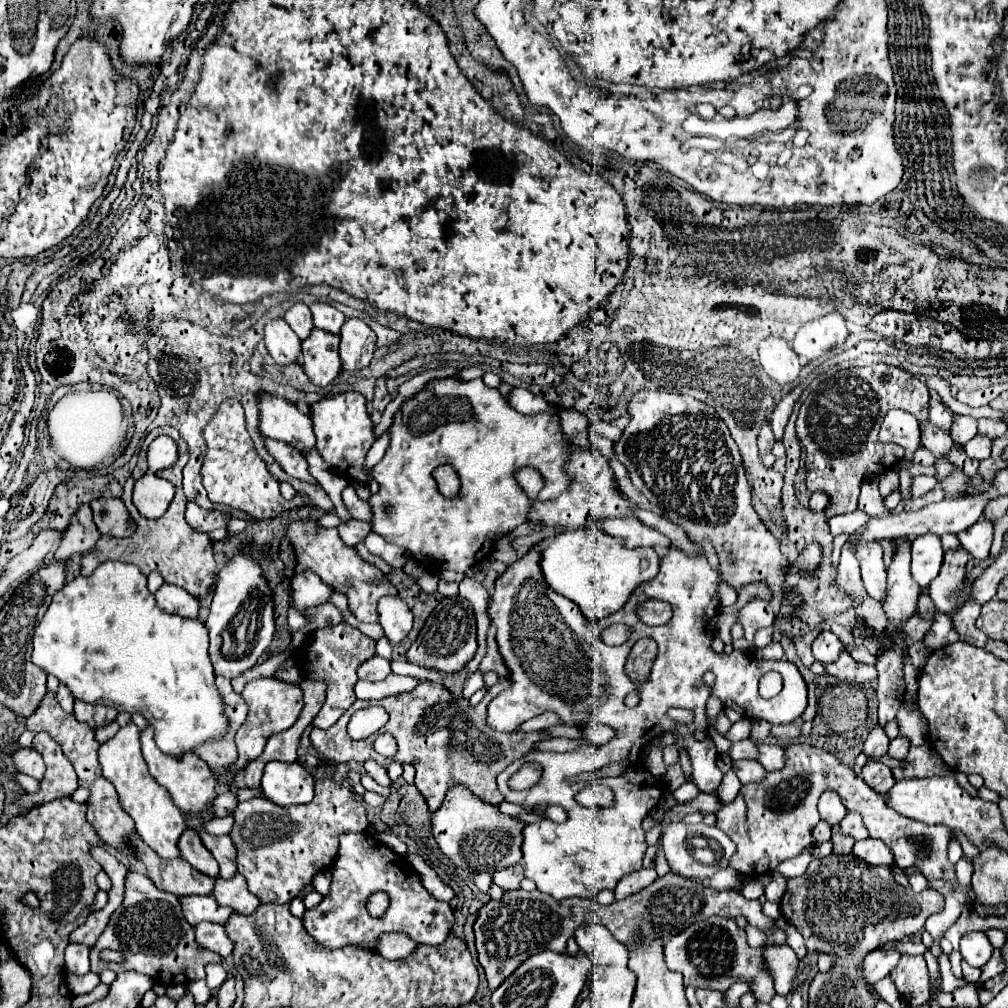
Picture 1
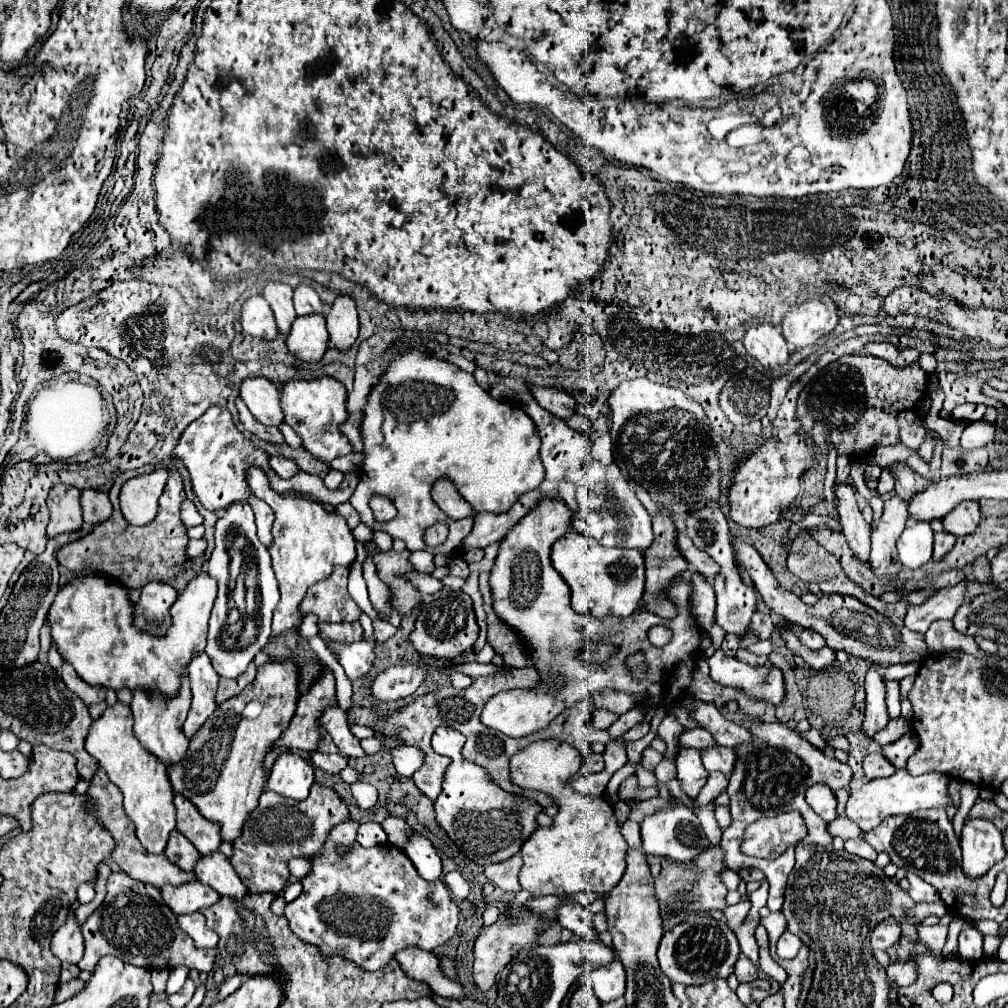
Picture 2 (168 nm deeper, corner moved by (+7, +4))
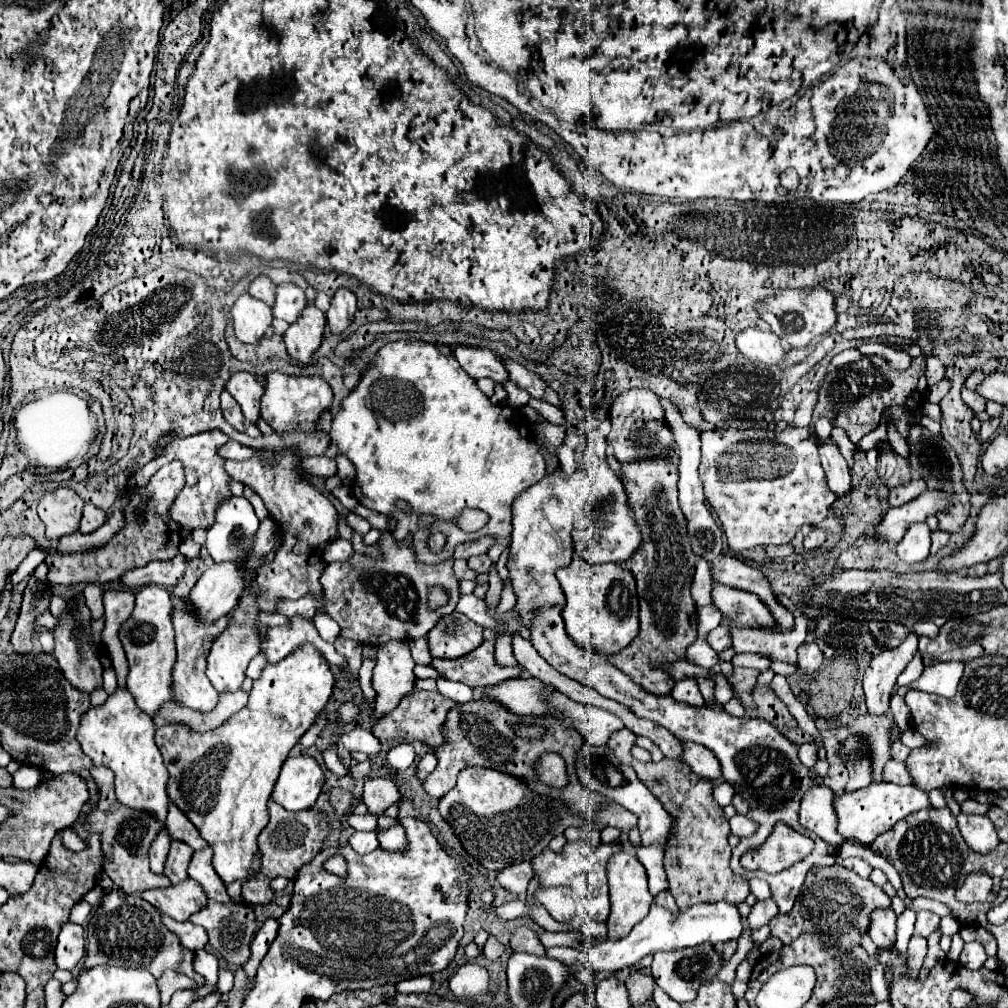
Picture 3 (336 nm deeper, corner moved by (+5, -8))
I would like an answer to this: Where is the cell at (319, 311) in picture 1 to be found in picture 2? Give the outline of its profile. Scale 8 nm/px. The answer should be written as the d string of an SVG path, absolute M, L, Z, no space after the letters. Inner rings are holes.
M301 284L293 290L293 306L295 306L295 312L299 316L323 312L323 302L319 300L317 292L309 284Z

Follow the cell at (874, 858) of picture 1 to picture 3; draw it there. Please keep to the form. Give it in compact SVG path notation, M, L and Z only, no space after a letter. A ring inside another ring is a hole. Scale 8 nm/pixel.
M847 858L847 860L843 860L843 866L857 872L861 878L869 878L873 872L873 868L863 858Z

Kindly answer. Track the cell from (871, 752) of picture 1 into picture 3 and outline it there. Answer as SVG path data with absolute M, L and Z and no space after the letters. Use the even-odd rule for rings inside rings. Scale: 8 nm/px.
M909 632L907 640L893 650L873 656L869 668L863 676L863 690L867 698L867 710L871 716L889 716L889 698L893 694L893 686L897 676L905 670L905 666L913 660L917 652L919 636Z

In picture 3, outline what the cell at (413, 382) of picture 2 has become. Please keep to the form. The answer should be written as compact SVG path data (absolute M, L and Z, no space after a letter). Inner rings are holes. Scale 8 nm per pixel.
M417 340L389 342L379 350L379 358L369 366L351 396L343 400L341 412L333 418L329 436L331 442L339 446L339 452L347 454L357 468L353 486L357 502L373 512L385 514L387 518L395 518L397 526L391 536L395 536L397 542L403 542L407 532L411 532L415 558L423 564L449 560L457 544L477 540L479 536L489 534L495 538L509 538L513 500L547 474L539 446L533 440L531 430L521 422L519 414L511 406L491 404L453 356L445 356L437 346ZM399 498L413 506L411 514L403 514L395 508L395 500ZM465 508L481 508L489 514L489 524L477 532L461 530L457 526L457 518ZM419 516L433 516L433 526L427 530L419 528ZM431 532L447 534L447 546L441 554L431 554L425 548L425 540Z

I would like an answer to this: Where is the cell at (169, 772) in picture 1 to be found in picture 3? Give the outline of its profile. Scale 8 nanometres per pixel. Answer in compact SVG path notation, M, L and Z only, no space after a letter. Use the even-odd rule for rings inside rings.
M143 586L137 594L131 618L119 630L129 660L127 690L135 698L137 706L151 718L155 718L155 712L159 712L163 704L175 700L171 696L171 668L175 666L175 630L171 624L171 612L173 600L163 586Z

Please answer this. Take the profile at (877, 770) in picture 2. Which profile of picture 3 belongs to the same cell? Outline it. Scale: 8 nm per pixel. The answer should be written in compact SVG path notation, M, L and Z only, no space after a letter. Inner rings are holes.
M889 760L883 768L883 780L885 782L893 782L893 784L911 784L911 776L905 768L903 762L895 762L895 760Z

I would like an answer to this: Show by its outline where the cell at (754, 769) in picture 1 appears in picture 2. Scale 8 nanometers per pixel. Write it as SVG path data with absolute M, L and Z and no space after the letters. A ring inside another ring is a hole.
M709 746L701 750L701 762L705 766L707 772L723 772L725 776L729 776L729 772L733 772L733 748L725 748L725 746Z

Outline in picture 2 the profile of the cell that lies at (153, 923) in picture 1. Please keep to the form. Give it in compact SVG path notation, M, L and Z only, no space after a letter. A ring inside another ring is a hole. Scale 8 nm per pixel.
M115 872L107 882L107 896L103 904L81 926L85 936L85 954L77 964L79 970L91 972L97 960L105 954L113 954L129 964L163 970L189 966L197 972L211 972L215 964L215 950L199 950L193 940L179 928L175 914L161 900L159 888L131 880L123 872Z

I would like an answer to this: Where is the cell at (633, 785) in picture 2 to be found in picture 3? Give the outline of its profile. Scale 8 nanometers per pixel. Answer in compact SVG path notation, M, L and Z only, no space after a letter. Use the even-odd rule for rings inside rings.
M487 696L481 698L481 700L473 700L473 702L467 702L467 704L457 704L455 708L451 708L451 712L447 714L447 720L443 724L443 736L447 736L447 744L443 744L443 748L433 748L431 750L437 758L437 768L423 782L425 792L431 792L431 796L435 796L439 800L443 794L447 794L455 786L457 774L463 768L483 766L483 768L491 768L491 770L497 770L497 772L503 772L503 774L509 774L509 776L515 776L515 778L523 780L527 784L527 788L537 792L537 794L546 795L549 798L555 798L555 800L561 800L561 794L563 794L561 802L577 814L595 816L595 814L599 814L601 806L613 804L607 796L597 792L589 792L589 790L583 788L583 784L579 784L579 778L577 778L577 772L575 772L575 760L577 760L579 748L583 746L583 738L573 726L567 726L561 718L551 716L551 714L529 716L529 720L525 720L525 722L545 726L547 734L545 734L543 740L521 740L511 730L511 726L515 722L523 722L519 714L511 714L511 710L501 708L501 704L497 700L487 698ZM543 752L563 754L563 758L569 766L569 776L571 776L571 782L565 790L557 790L537 782L535 772L533 772L533 764Z

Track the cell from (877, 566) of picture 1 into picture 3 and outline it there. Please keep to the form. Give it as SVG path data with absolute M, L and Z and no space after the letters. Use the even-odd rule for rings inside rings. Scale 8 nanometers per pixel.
M827 440L819 442L819 454L823 462L823 470L827 474L827 482L831 492L835 492L837 498L849 498L851 494L851 472L847 468L847 462L843 460L839 448Z

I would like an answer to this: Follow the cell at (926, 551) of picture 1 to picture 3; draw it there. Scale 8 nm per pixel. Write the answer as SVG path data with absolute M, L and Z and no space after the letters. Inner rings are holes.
M911 524L903 540L897 544L897 556L907 562L923 562L929 556L929 546L931 546L931 536L929 536L929 526L927 524Z

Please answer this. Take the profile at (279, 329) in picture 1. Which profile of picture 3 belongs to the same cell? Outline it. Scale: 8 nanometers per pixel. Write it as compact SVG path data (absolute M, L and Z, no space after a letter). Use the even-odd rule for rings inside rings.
M243 294L237 298L231 310L231 318L233 318L235 336L245 344L259 342L267 334L273 322L271 308L249 294Z

